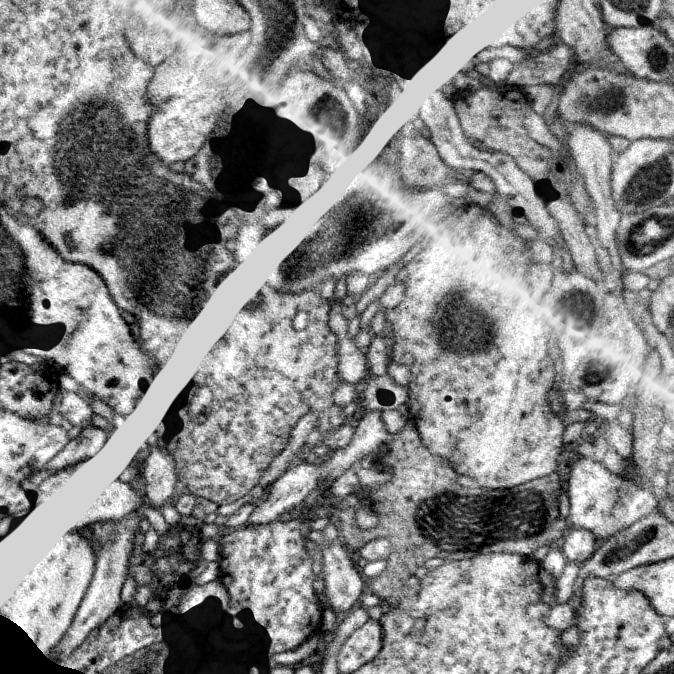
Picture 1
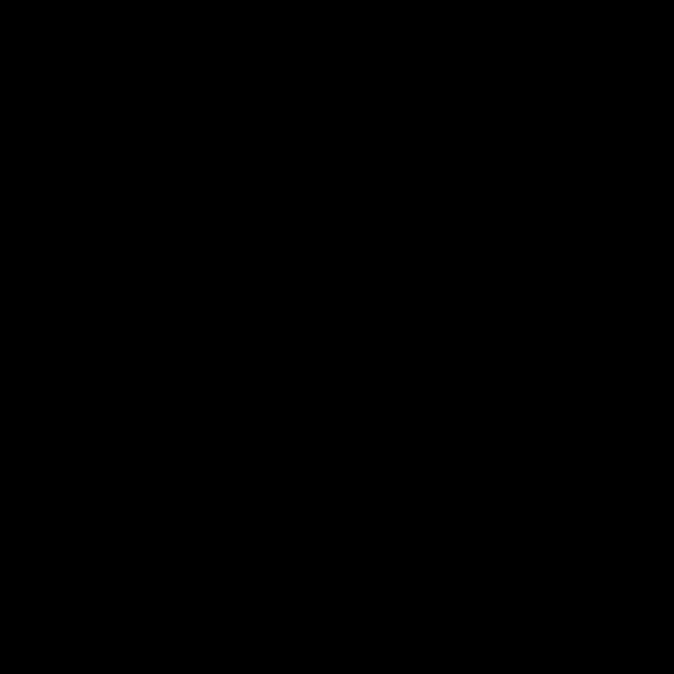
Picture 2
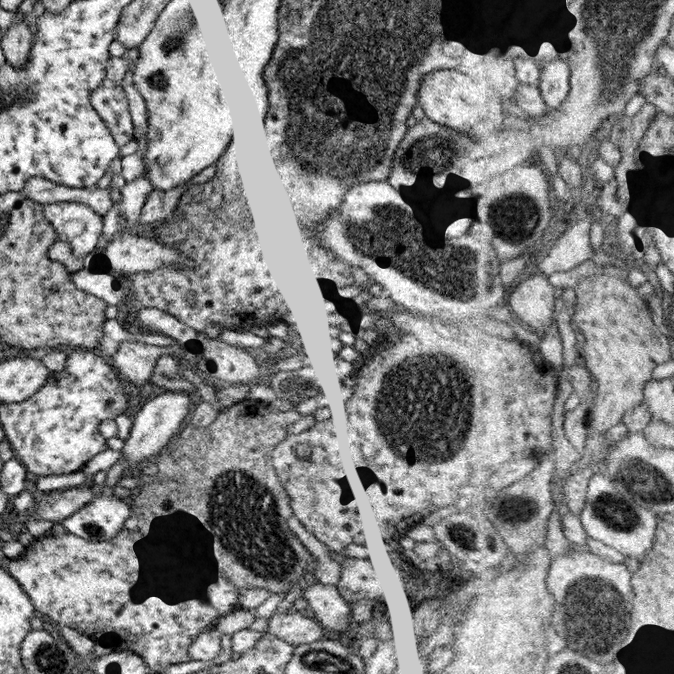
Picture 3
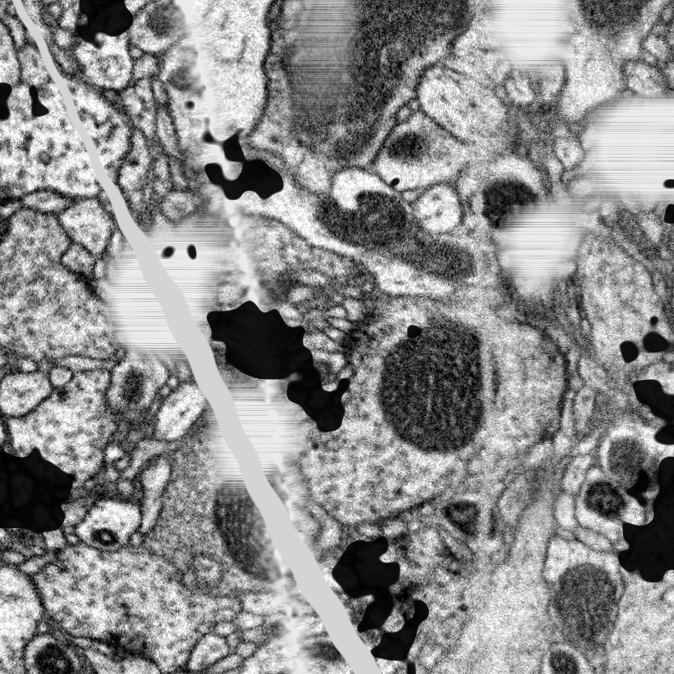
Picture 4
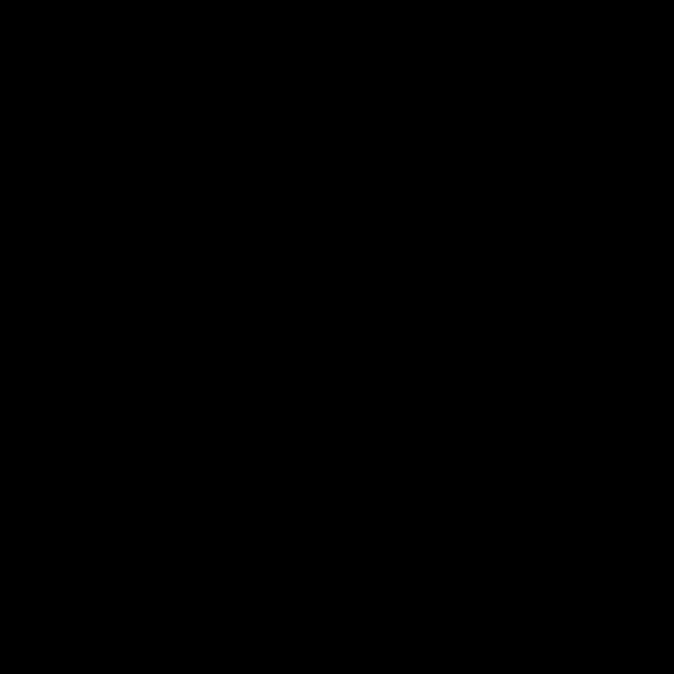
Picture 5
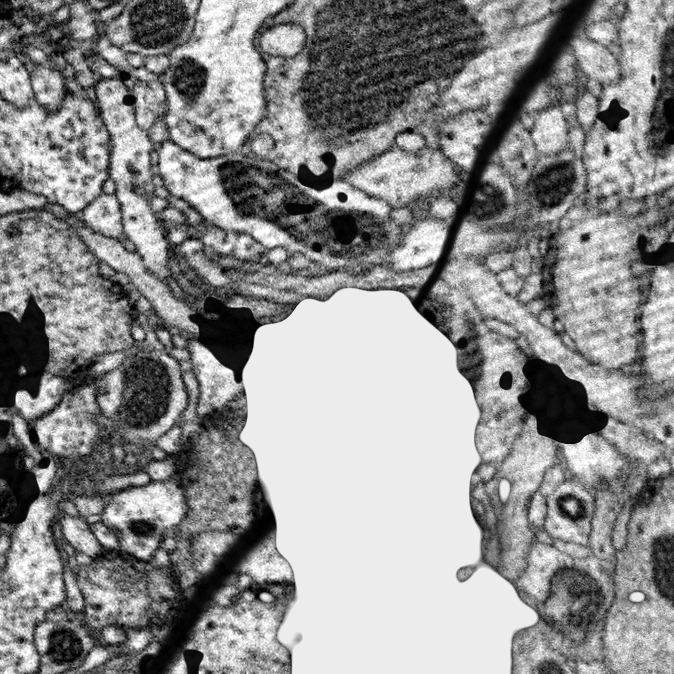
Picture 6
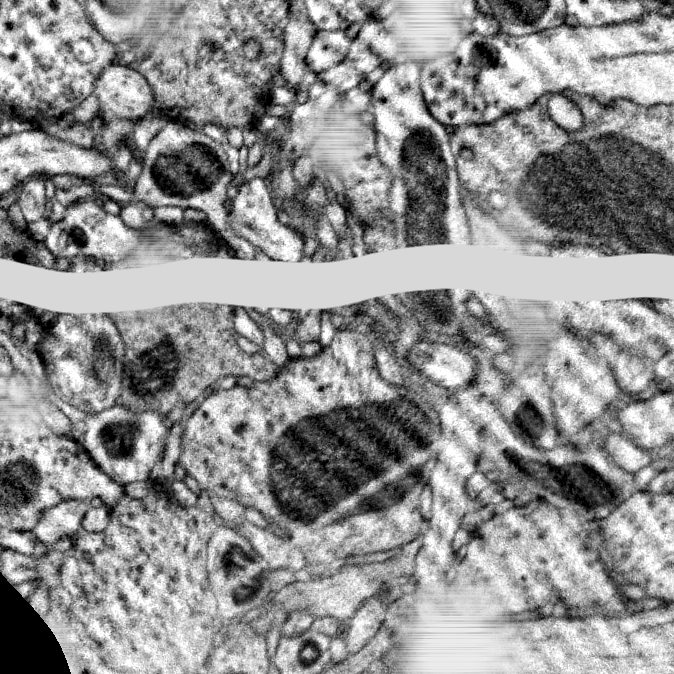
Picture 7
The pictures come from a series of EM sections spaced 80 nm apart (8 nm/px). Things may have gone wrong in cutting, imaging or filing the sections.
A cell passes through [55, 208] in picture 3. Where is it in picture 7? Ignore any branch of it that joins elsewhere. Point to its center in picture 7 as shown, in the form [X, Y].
[326, 48]

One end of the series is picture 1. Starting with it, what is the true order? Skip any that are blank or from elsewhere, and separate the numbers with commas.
1, 3, 4, 6, 7

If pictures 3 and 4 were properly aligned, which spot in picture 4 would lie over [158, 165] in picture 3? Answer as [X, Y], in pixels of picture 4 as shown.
[185, 164]

